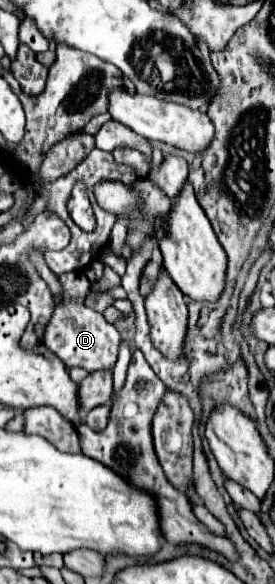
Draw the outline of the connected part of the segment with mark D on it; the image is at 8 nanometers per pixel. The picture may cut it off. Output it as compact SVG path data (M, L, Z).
M66 272L58 276L62 288L64 288L64 302L56 306L54 316L50 324L46 326L42 344L52 350L66 368L80 366L88 372L96 370L112 370L118 360L118 346L120 346L120 334L114 328L114 324L106 322L102 314L94 312L92 308L86 308L84 296L90 290L90 282L84 276L84 272Z

